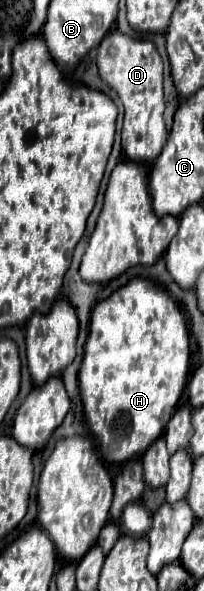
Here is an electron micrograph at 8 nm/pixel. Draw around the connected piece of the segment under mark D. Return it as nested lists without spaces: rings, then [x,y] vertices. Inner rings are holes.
[[[111,31],[97,47],[97,65],[101,79],[113,87],[125,107],[123,117],[123,153],[133,161],[153,161],[165,141],[167,127],[163,121],[163,61],[151,41],[139,41],[119,31]]]

